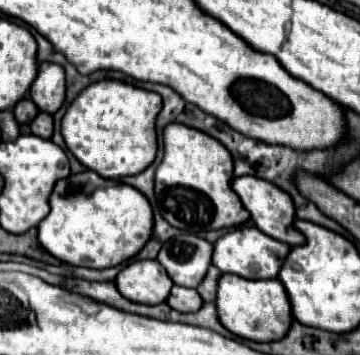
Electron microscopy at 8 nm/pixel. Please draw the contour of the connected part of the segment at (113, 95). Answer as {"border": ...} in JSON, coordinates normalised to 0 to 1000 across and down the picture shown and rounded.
{"border":[[[278,225],[228,254],[172,332],[172,383],[189,423],[283,501],[344,501],[400,485],[433,445],[433,327],[450,310],[450,270],[400,248]]]}

